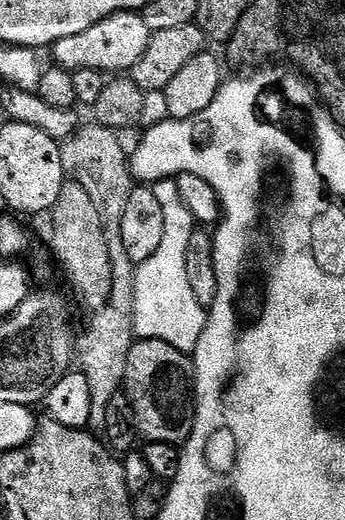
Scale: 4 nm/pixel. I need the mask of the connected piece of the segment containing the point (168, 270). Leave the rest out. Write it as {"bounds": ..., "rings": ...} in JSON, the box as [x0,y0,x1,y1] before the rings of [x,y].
{"bounds":[134,178,208,354],"rings":[[[160,178],[155,183],[152,193],[162,205],[162,242],[158,251],[135,269],[134,330],[139,339],[161,340],[174,346],[174,350],[192,354],[208,321],[206,305],[194,298],[190,274],[186,274],[190,238],[198,230],[198,225],[190,210],[186,210],[186,202],[182,202],[182,194],[178,194],[175,179]]]}

